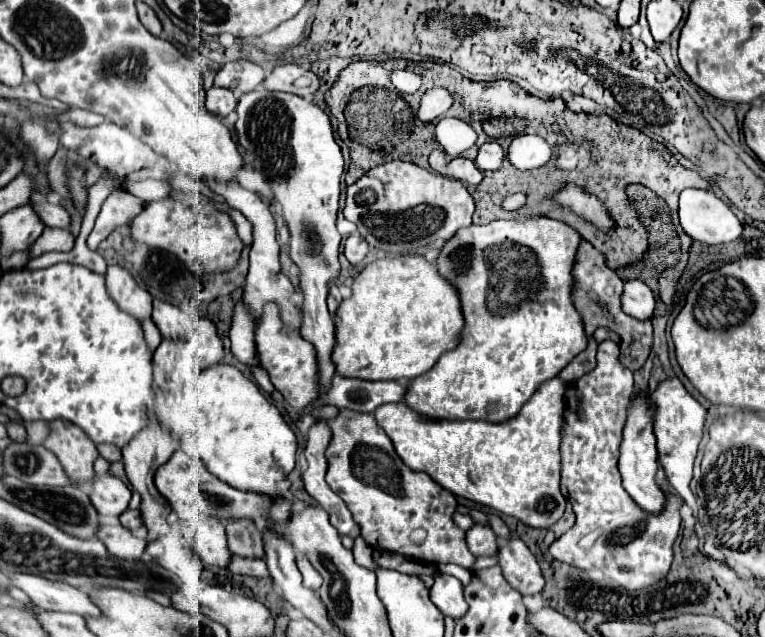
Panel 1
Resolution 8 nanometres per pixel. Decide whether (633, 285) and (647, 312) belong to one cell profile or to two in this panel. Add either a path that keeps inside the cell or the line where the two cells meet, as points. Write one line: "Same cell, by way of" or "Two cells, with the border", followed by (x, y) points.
Same cell, by way of (640, 299)

